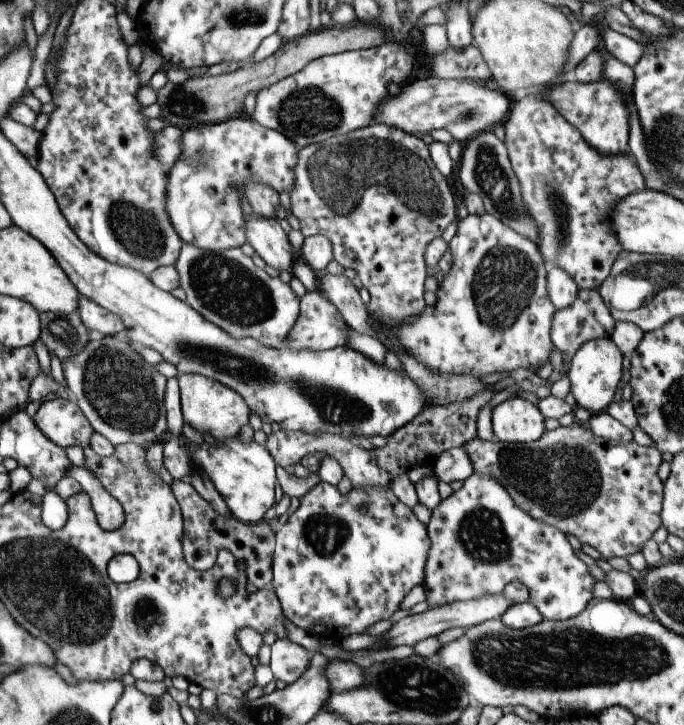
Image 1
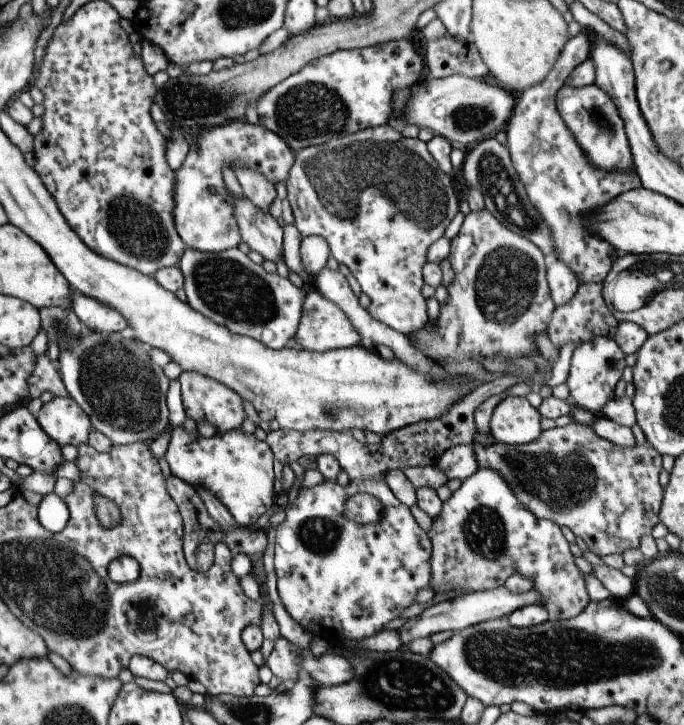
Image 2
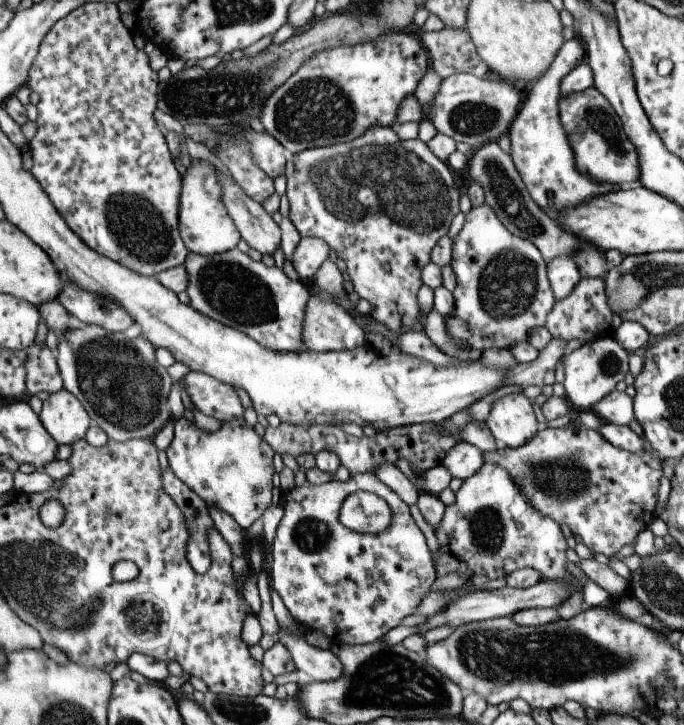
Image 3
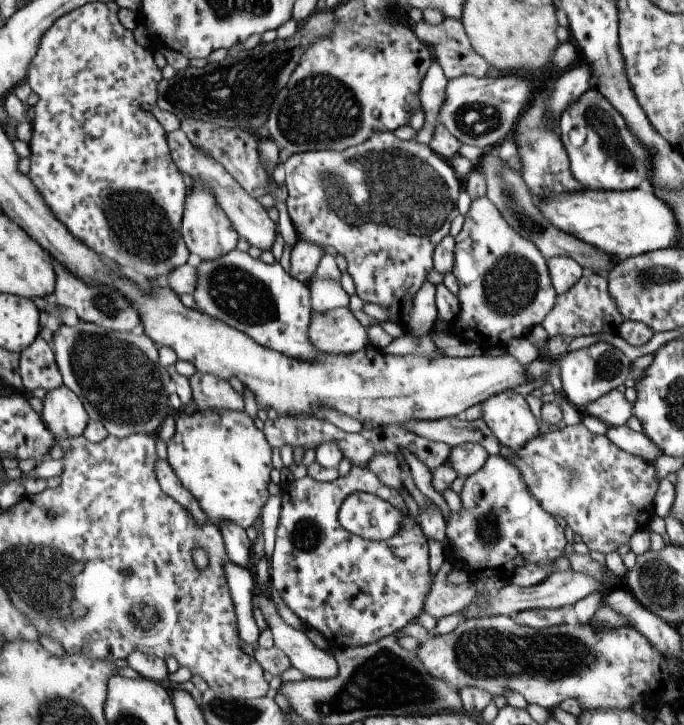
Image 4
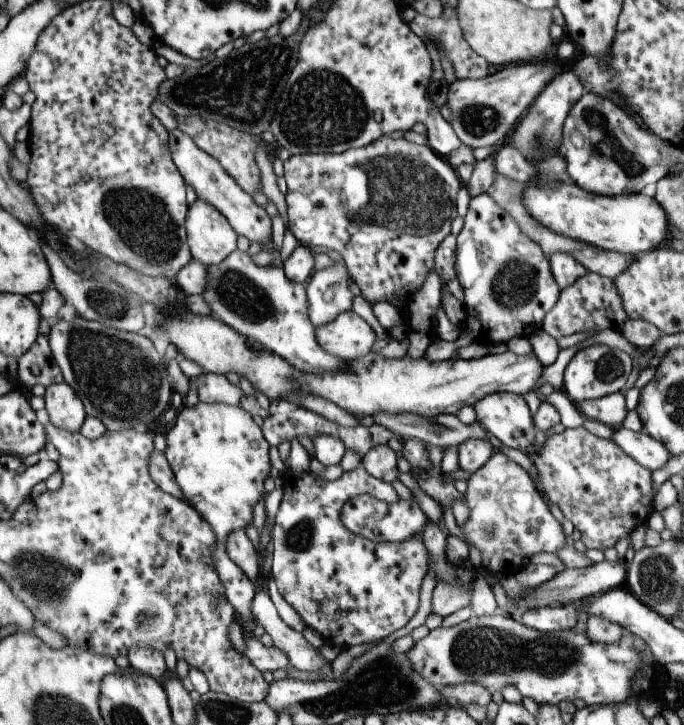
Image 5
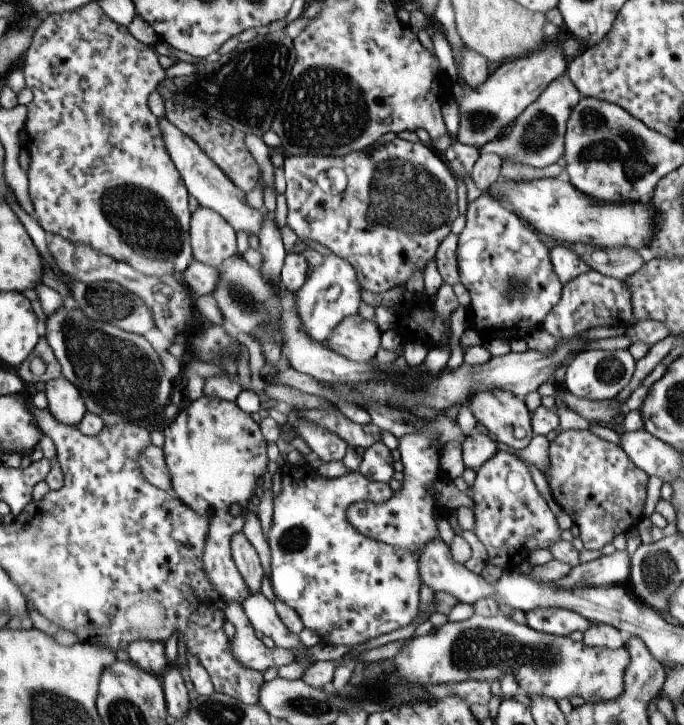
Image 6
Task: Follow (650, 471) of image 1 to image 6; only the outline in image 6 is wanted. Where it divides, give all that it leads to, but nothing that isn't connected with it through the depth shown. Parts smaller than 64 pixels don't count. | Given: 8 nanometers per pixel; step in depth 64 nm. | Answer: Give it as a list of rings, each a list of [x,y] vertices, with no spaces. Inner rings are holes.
[[[589,429],[559,430],[556,438],[548,444],[549,471],[545,474],[549,491],[557,505],[571,518],[572,524],[579,529],[579,539],[583,549],[595,551],[615,536],[613,522],[619,522],[619,533],[625,534],[631,526],[631,514],[625,508],[633,508],[633,516],[641,514],[646,498],[648,477],[637,469],[625,455],[619,444],[593,435]]]

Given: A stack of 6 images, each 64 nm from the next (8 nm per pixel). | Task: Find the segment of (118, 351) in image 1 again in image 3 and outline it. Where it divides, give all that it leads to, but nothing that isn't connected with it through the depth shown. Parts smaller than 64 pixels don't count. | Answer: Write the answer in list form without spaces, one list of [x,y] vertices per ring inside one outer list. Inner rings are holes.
[[[86,325],[67,330],[55,350],[62,388],[83,406],[90,424],[101,428],[111,440],[151,440],[171,421],[167,395],[173,381],[167,369],[155,361],[153,346],[139,335],[127,338],[122,333],[105,332],[98,326]]]

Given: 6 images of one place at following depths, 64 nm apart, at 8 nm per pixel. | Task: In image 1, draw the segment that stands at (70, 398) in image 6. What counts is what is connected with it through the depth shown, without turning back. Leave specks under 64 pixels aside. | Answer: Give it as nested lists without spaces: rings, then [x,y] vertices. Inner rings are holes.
[[[57,397],[50,401],[43,401],[34,416],[32,416],[33,424],[39,429],[39,432],[51,440],[53,444],[61,448],[68,446],[81,446],[81,448],[89,447],[89,440],[93,436],[94,430],[91,428],[89,422],[79,407],[76,404],[69,402],[69,400]]]

